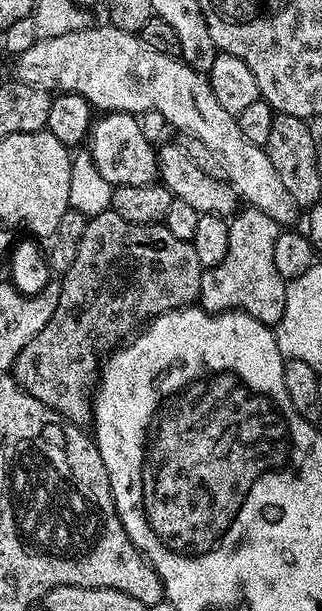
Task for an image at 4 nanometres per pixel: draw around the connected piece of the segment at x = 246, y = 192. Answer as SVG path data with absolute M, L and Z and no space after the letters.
M88 26L48 40L39 38L29 50L17 56L18 79L25 84L38 84L48 90L62 90L67 94L84 96L96 109L107 108L103 110L140 114L139 112L147 112L152 108L157 115L164 116L173 127L187 130L190 137L205 142L211 150L217 150L217 154L225 158L226 179L250 207L269 214L269 218L273 218L281 226L294 225L291 223L298 216L300 219L301 205L285 186L285 182L281 182L266 147L249 142L249 138L241 134L237 117L229 114L229 110L225 110L225 106L217 102L217 94L213 94L210 79L204 73L189 67L179 56L170 56L157 50L142 35L110 26L95 27Z

